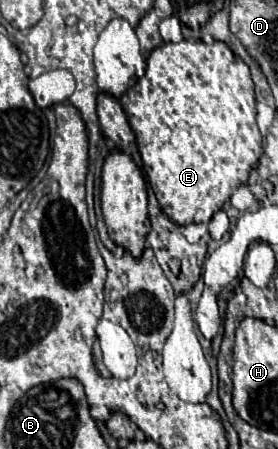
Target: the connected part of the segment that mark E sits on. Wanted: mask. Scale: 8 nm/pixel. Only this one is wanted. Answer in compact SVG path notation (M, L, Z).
M182 40L182 42L176 42L176 44L168 42L168 44L154 48L148 56L146 76L136 86L128 88L128 92L124 92L124 96L120 96L120 104L126 110L128 122L134 130L134 134L136 134L136 144L138 144L138 150L140 150L140 156L142 156L142 162L144 162L144 172L150 180L150 186L152 186L160 206L162 206L162 212L166 216L170 216L180 226L194 224L194 222L208 222L214 216L214 212L224 208L224 204L230 200L234 190L248 182L248 174L260 158L262 134L260 134L258 124L256 124L256 98L254 98L254 82L252 82L252 76L250 76L250 68L224 42L216 40L212 44L206 44L202 40Z

